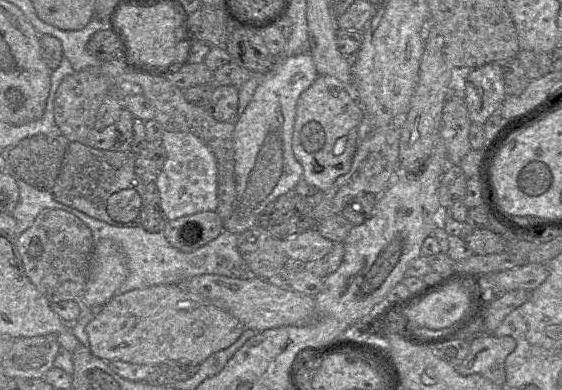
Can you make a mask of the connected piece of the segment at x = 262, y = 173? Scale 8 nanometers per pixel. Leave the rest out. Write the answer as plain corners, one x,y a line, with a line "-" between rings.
310,53
290,57
276,58
274,69
268,74
252,74
270,76
256,89
244,112
235,122
234,156
236,198
231,215
223,220
224,230
237,235
257,225
261,212
277,197
294,189
303,177
303,167
296,159
292,149
297,102
301,94
308,89
319,76

